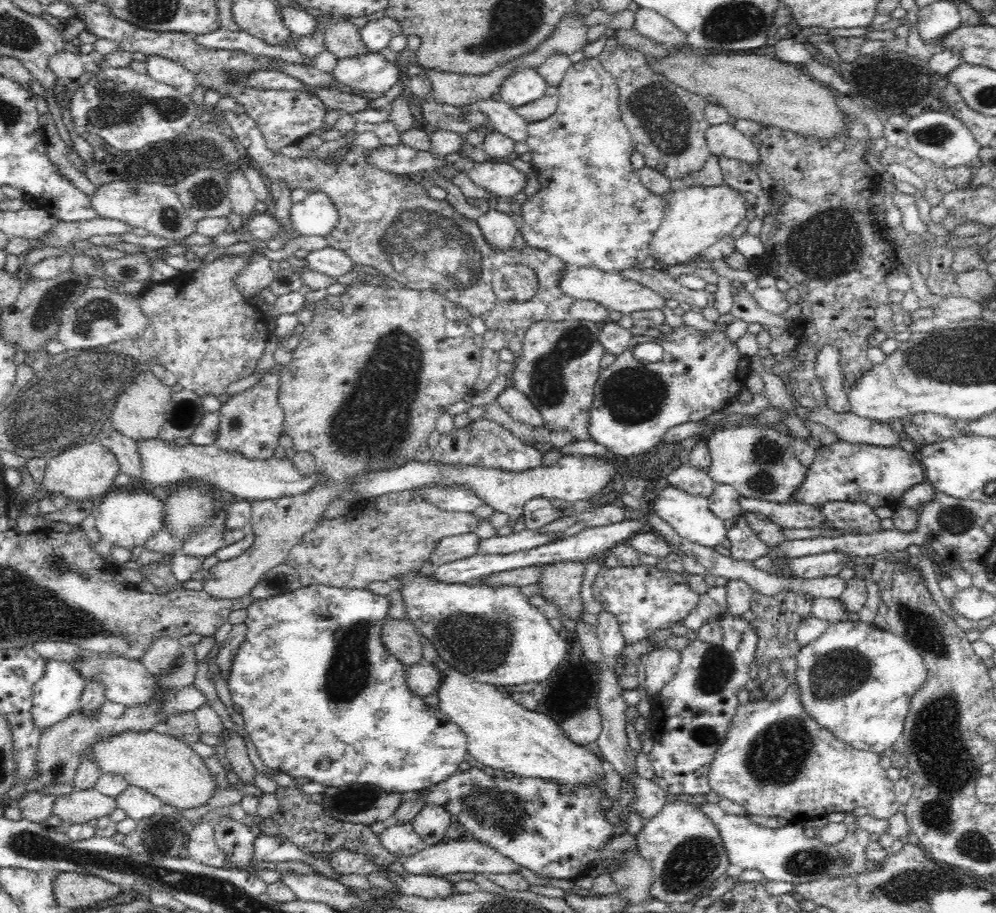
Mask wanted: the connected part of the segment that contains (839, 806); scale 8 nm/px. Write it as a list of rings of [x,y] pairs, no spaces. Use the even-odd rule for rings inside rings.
[[[792,682],[785,692],[775,700],[740,704],[724,742],[716,750],[708,775],[709,787],[721,798],[744,807],[746,814],[756,816],[780,816],[790,822],[809,824],[814,816],[831,812],[850,814],[854,808],[867,808],[867,814],[874,818],[889,818],[898,812],[899,803],[893,791],[893,782],[880,766],[876,752],[861,751],[837,739],[824,729],[804,710],[800,699],[800,685]]]

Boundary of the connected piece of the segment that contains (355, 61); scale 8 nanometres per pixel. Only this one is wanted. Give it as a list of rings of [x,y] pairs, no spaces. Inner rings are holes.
[[[380,53],[338,59],[333,75],[349,89],[383,94],[397,82],[398,65],[388,62]]]

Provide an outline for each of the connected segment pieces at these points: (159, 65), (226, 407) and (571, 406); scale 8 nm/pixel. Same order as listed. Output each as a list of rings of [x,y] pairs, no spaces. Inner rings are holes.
[[[152,55],[146,56],[147,75],[158,82],[173,86],[190,97],[196,88],[194,75],[180,63]]]
[[[277,366],[270,372],[262,372],[260,382],[234,394],[228,402],[221,404],[218,436],[213,446],[228,452],[239,452],[248,460],[268,460],[274,457],[284,430],[284,410],[279,404],[280,370],[280,366]]]
[[[566,318],[560,322],[540,321],[531,324],[528,327],[528,330],[525,332],[523,351],[521,352],[521,355],[514,361],[513,371],[508,375],[508,381],[509,384],[515,387],[519,392],[522,392],[525,396],[528,396],[528,399],[532,402],[532,404],[538,408],[538,411],[543,416],[543,428],[547,429],[548,432],[561,432],[566,430],[574,436],[573,441],[590,440],[590,432],[588,431],[590,412],[592,410],[592,404],[595,398],[596,382],[598,382],[601,374],[600,360],[604,356],[604,353],[606,353],[603,344],[599,339],[600,330],[601,325],[590,322],[589,320]]]

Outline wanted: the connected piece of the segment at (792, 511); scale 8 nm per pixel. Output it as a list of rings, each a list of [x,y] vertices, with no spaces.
[[[740,497],[742,512],[760,513],[781,528],[814,528],[826,523],[821,508],[804,503],[777,504],[756,497]]]

